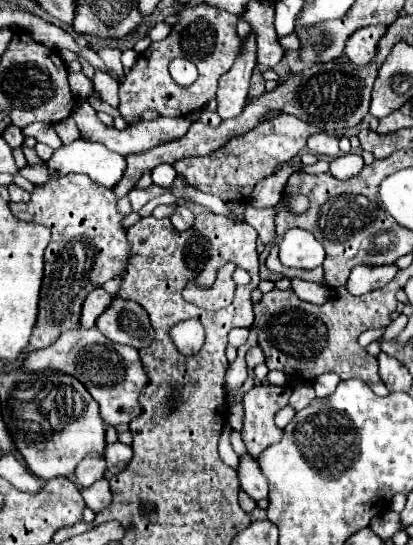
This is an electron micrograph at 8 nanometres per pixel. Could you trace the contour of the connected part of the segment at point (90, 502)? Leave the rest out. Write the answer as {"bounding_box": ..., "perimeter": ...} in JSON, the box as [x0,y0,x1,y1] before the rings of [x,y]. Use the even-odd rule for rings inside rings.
{"bounding_box":[78,479,112,513],"perimeter":[[[100,479],[96,483],[92,483],[92,487],[78,487],[84,501],[86,501],[86,507],[90,507],[94,513],[98,513],[100,509],[108,507],[110,501],[112,501],[112,493],[110,493],[110,485],[106,479]]]}

